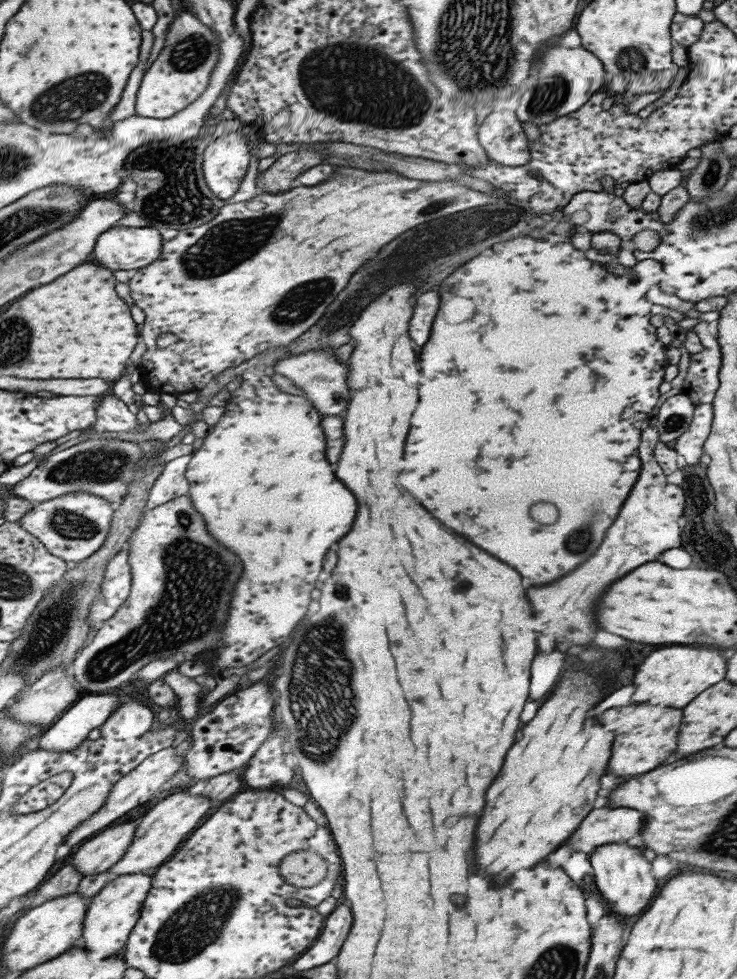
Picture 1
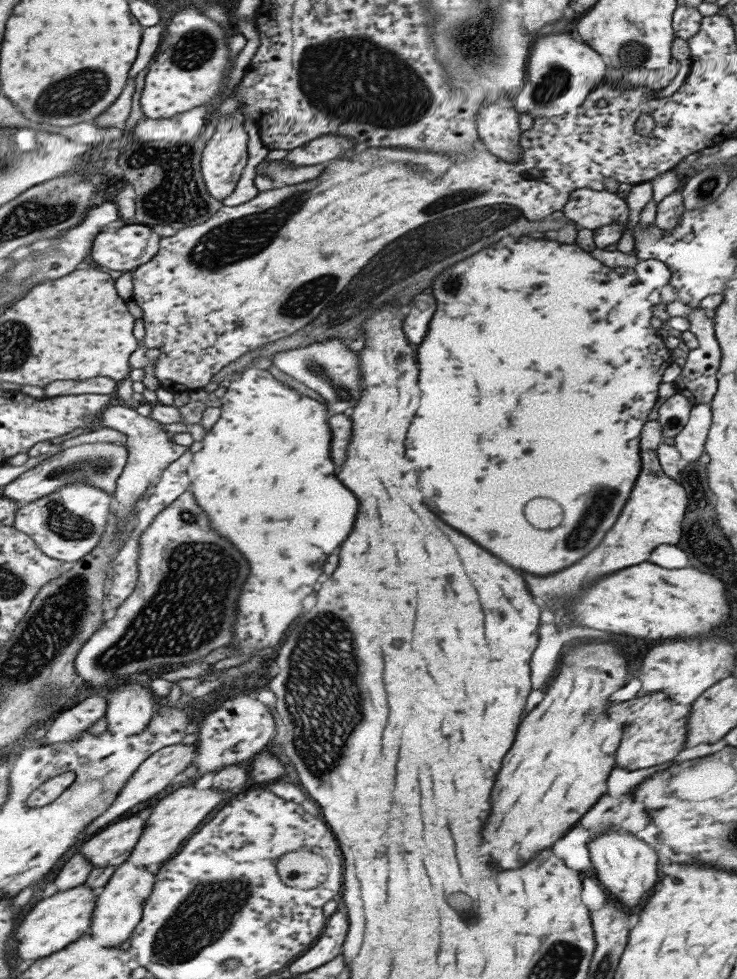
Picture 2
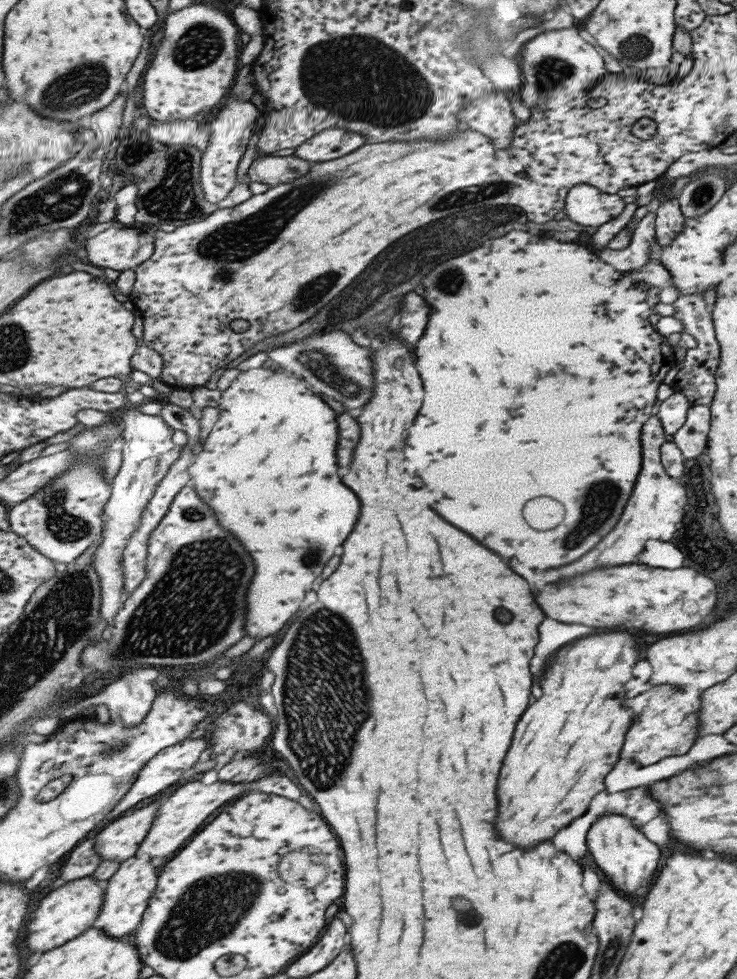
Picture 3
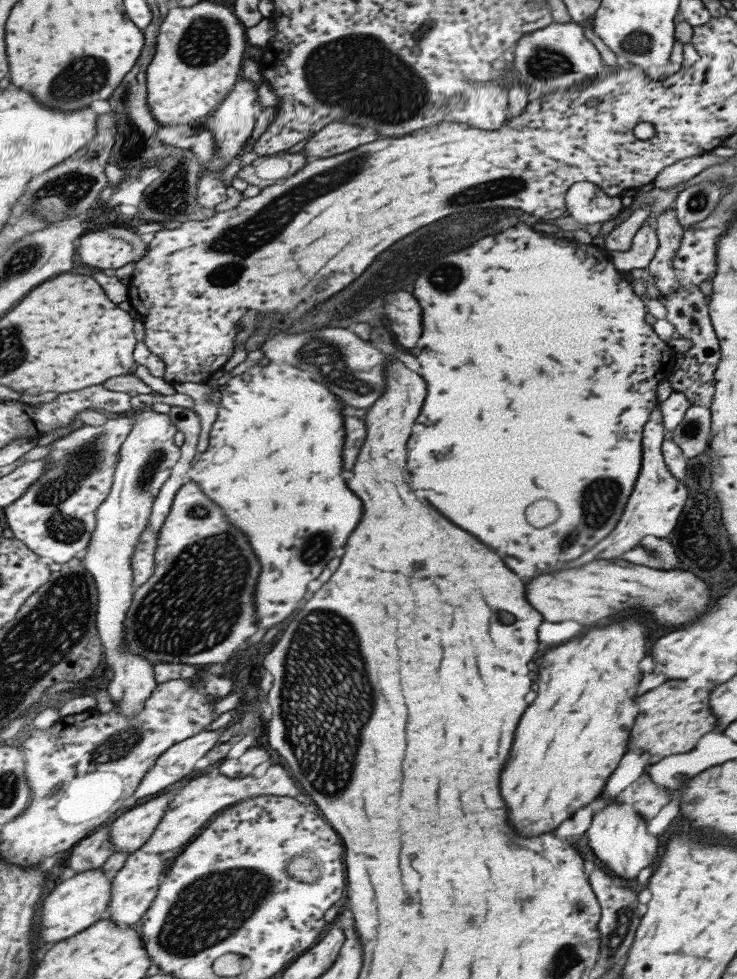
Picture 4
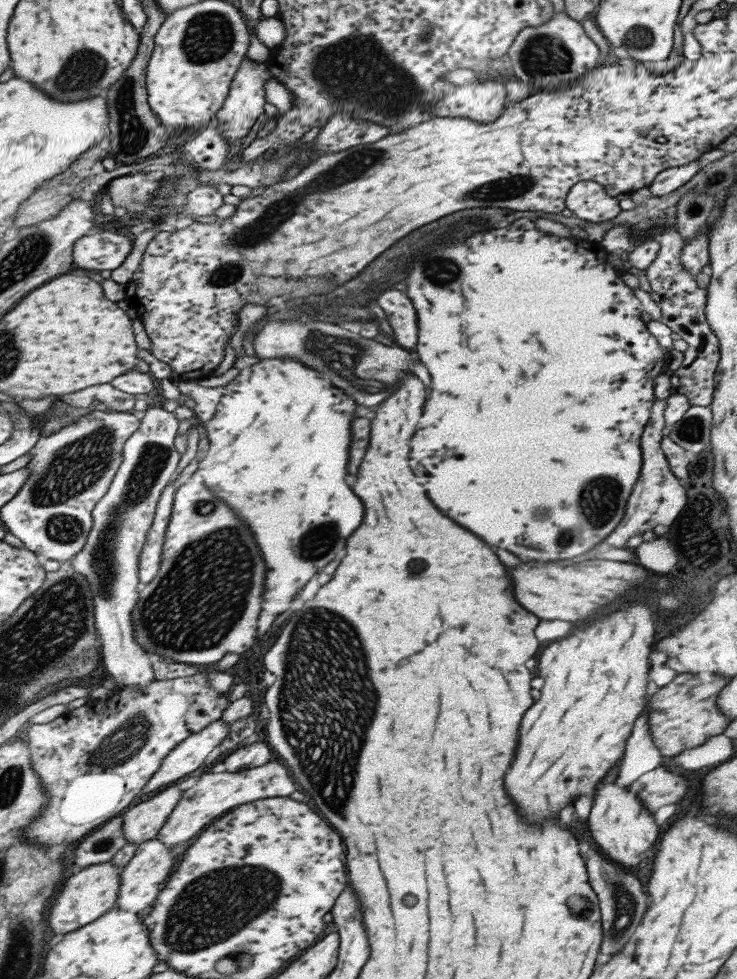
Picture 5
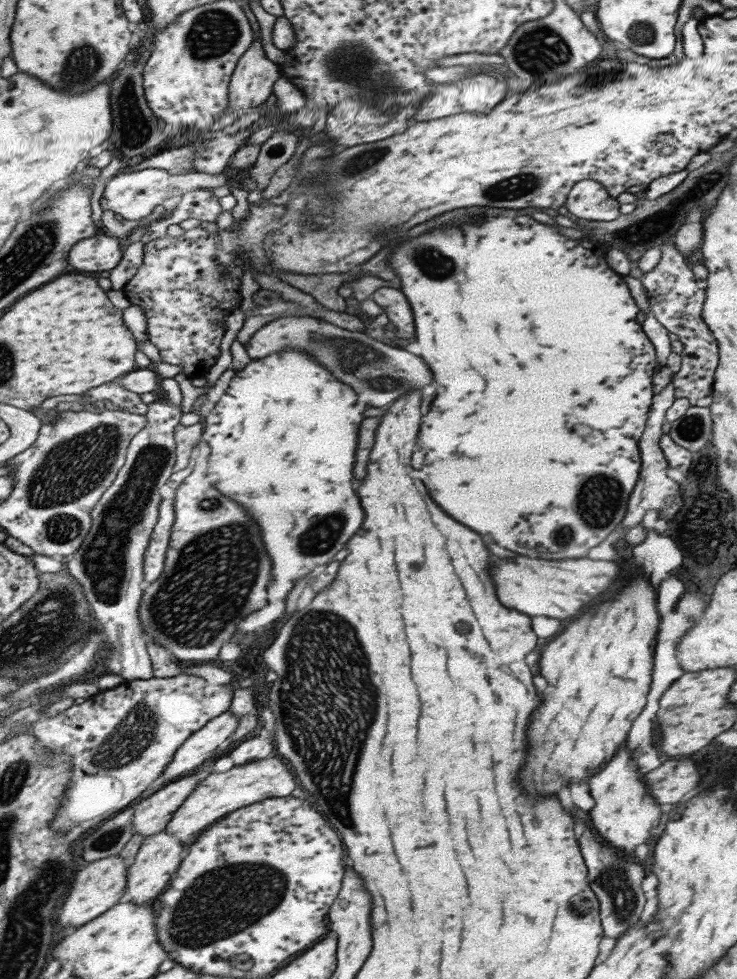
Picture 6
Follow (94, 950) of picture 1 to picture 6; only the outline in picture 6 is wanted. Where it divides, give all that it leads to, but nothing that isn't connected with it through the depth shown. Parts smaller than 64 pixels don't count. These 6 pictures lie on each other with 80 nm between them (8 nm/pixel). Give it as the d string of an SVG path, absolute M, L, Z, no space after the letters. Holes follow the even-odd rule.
M160 830L155 834L146 836L138 848L133 864L126 867L128 880L126 881L125 895L121 898L123 902L131 902L136 905L153 904L157 894L165 888L171 874L175 874L181 863L181 843L172 834Z

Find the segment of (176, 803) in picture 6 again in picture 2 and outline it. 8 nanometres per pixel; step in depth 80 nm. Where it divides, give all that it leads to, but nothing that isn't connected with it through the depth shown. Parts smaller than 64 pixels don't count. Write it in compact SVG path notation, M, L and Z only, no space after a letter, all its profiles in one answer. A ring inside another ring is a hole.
M150 810L137 812L121 822L115 822L115 825L107 826L105 830L100 830L99 834L89 836L89 840L80 848L83 858L92 868L124 864L145 831L149 814Z

